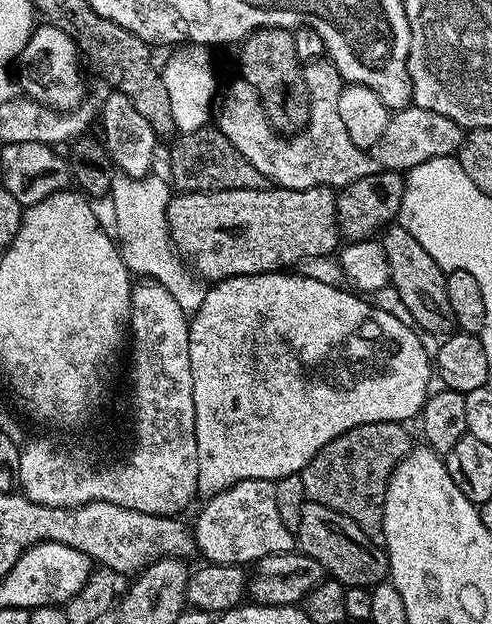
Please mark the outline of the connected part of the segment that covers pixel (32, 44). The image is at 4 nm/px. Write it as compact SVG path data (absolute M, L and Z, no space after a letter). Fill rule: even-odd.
M40 25L33 30L32 36L26 41L18 60L18 87L30 99L42 106L52 107L58 112L69 110L71 99L83 96L84 83L80 80L82 60L76 49L76 42L62 29ZM20 67L20 75L19 75Z

